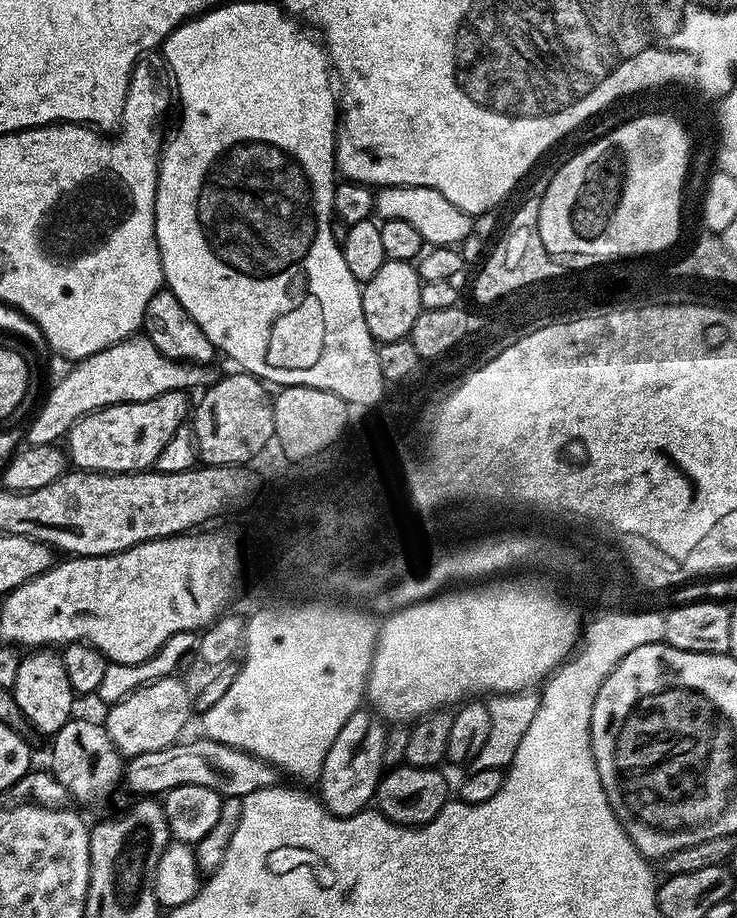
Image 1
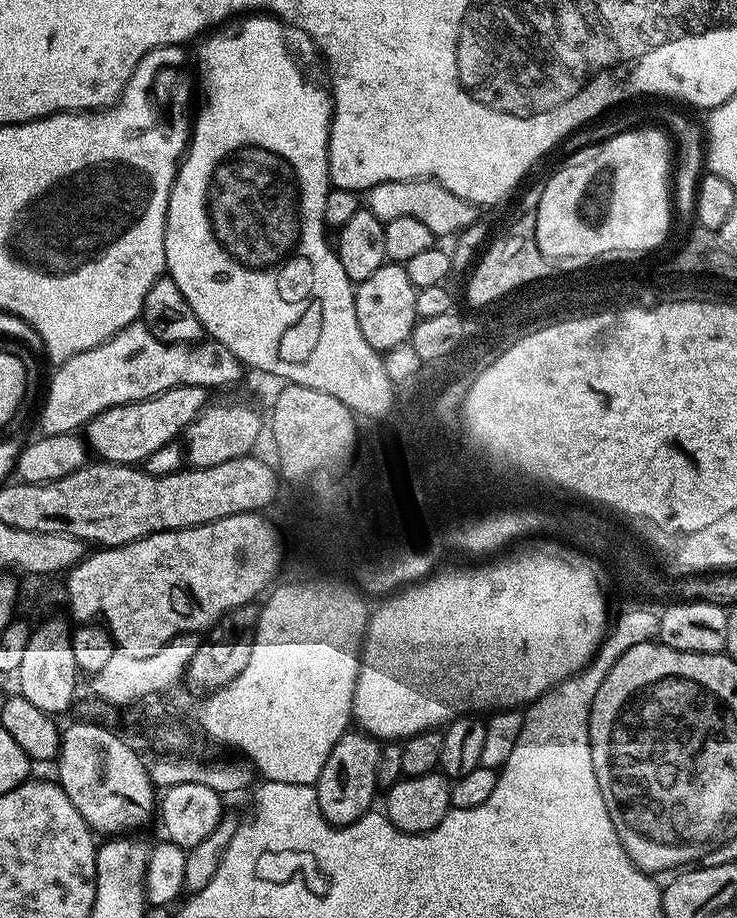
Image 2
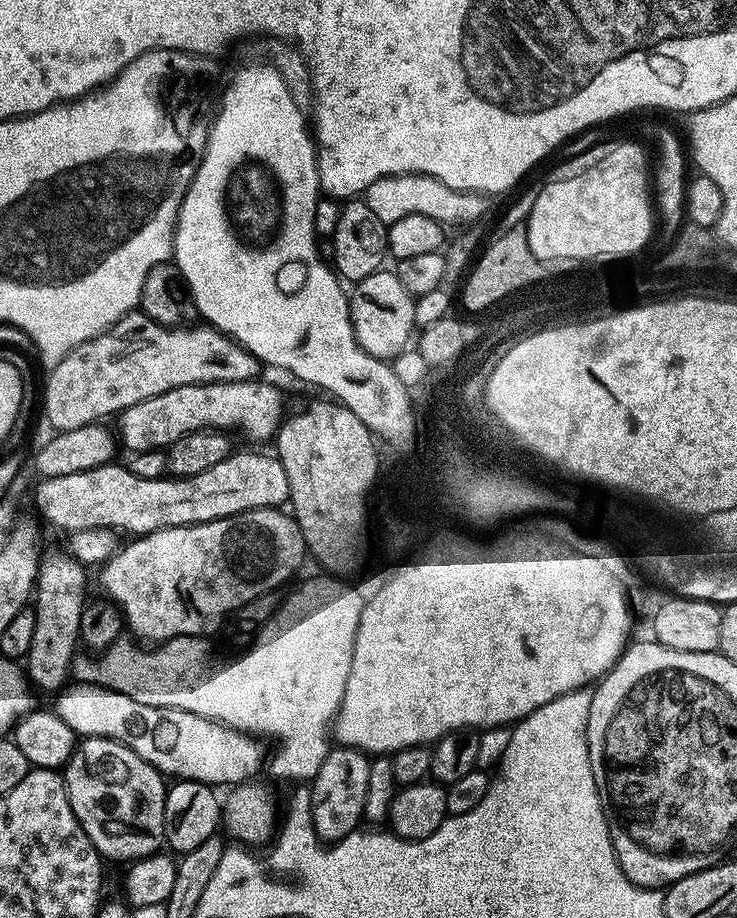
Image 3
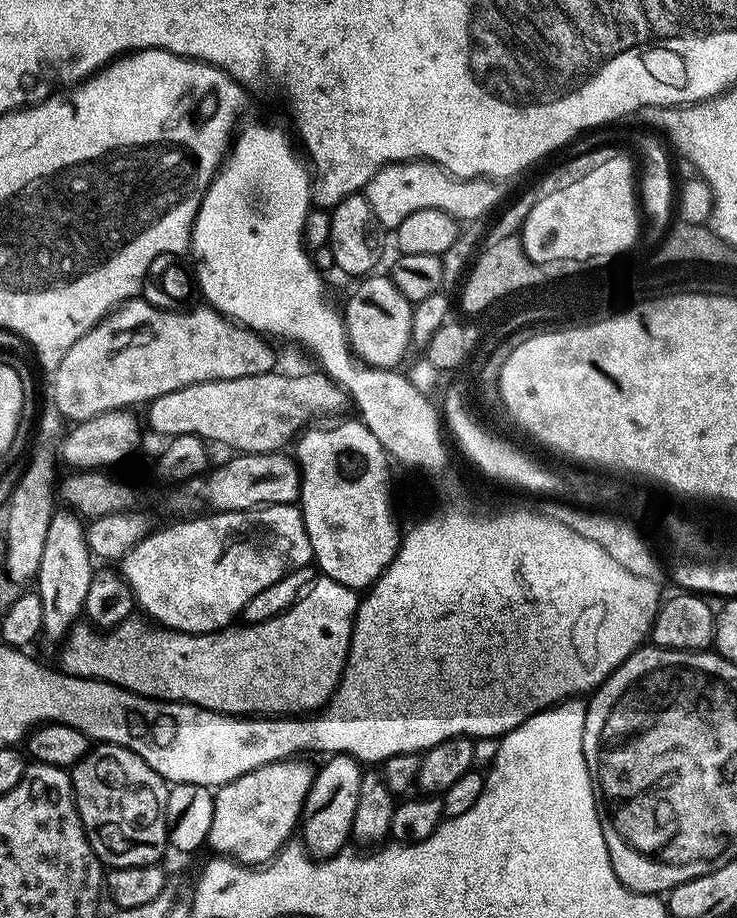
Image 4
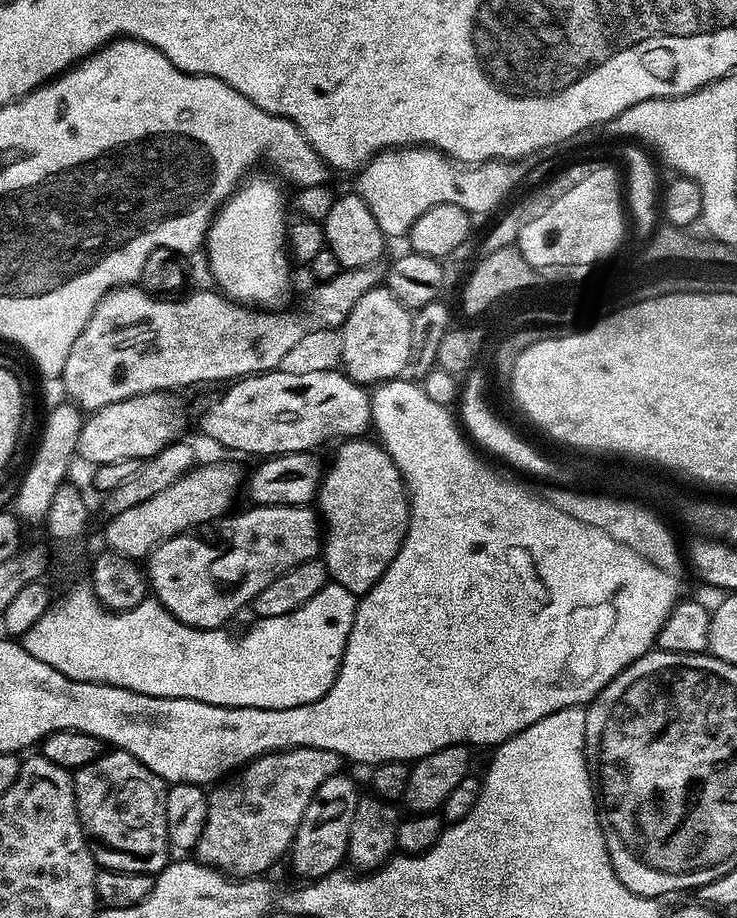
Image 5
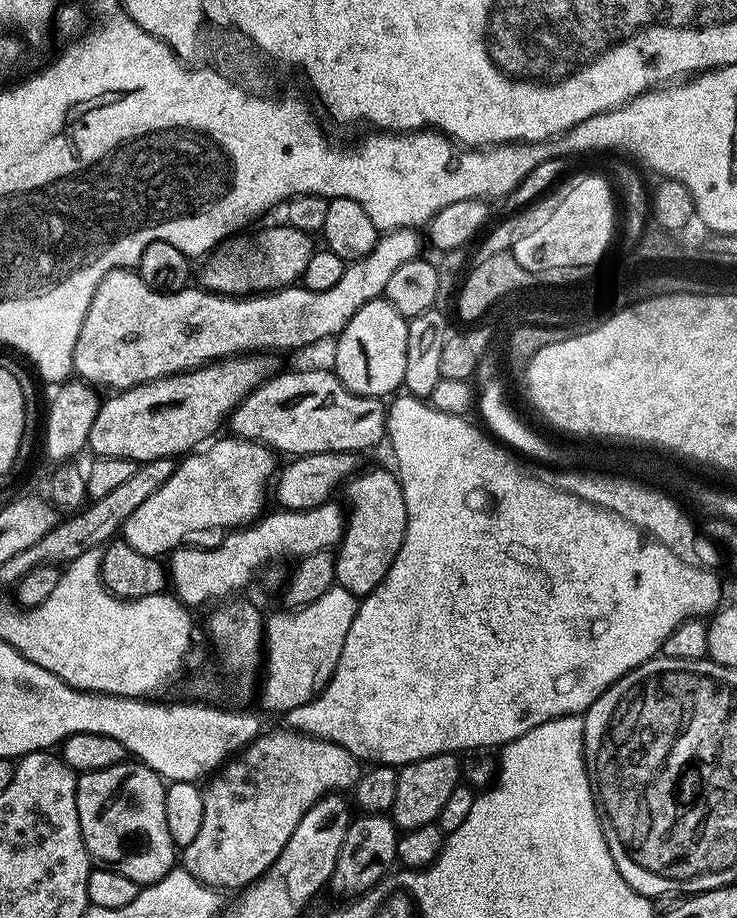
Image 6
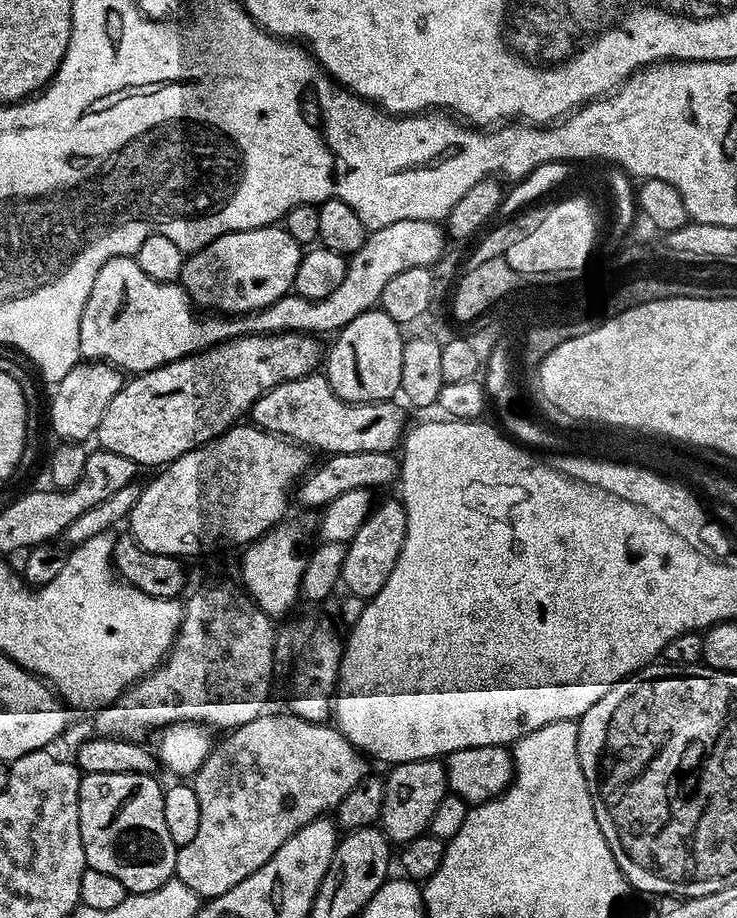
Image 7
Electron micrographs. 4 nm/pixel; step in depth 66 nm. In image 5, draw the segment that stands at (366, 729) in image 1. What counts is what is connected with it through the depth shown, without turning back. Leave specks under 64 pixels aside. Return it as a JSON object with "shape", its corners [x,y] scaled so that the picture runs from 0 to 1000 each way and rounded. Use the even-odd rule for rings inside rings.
{"shape":[[[457,843],[442,847],[442,852],[431,856],[426,869],[421,869],[421,878],[415,878],[415,887],[410,887],[410,895],[396,915],[396,946],[404,953],[412,954],[407,956],[414,960],[434,959],[438,954],[446,954],[468,940],[475,894],[480,892],[486,862],[483,863],[482,852],[467,844]]]}

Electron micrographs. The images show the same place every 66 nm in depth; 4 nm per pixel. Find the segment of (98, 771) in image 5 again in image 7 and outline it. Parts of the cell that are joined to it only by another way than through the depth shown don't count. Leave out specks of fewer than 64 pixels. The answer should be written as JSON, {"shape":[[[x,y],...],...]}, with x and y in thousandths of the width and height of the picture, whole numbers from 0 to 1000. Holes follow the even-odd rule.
{"shape":[[[113,842],[106,861],[106,900],[111,908],[111,926],[118,944],[138,948],[166,961],[175,974],[194,974],[214,969],[239,949],[239,918],[225,904],[220,887],[223,858],[210,844],[198,843],[122,843]]]}

